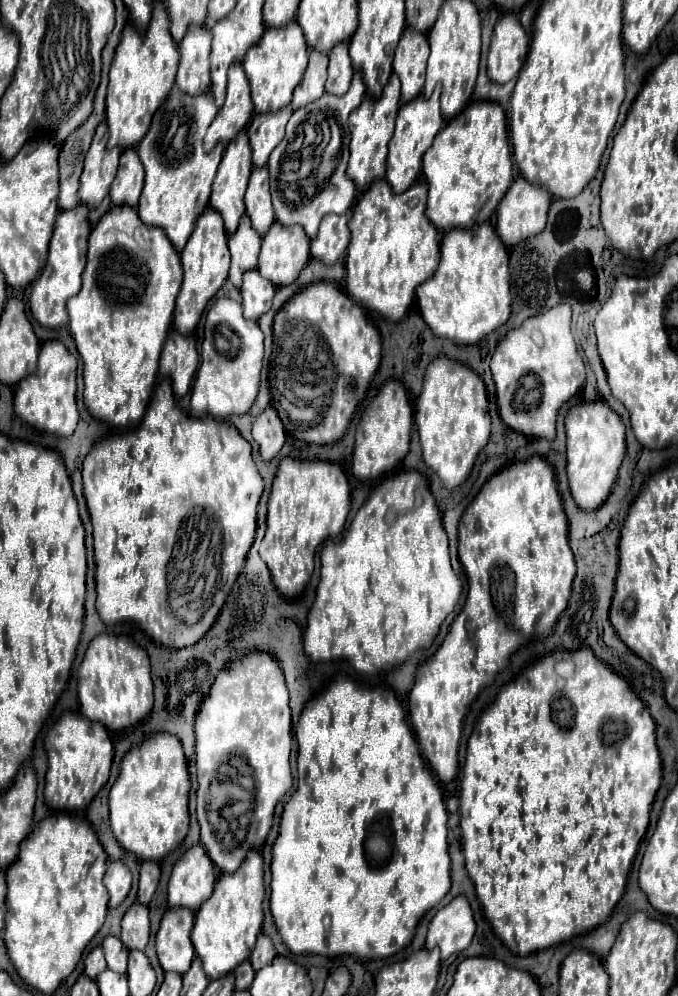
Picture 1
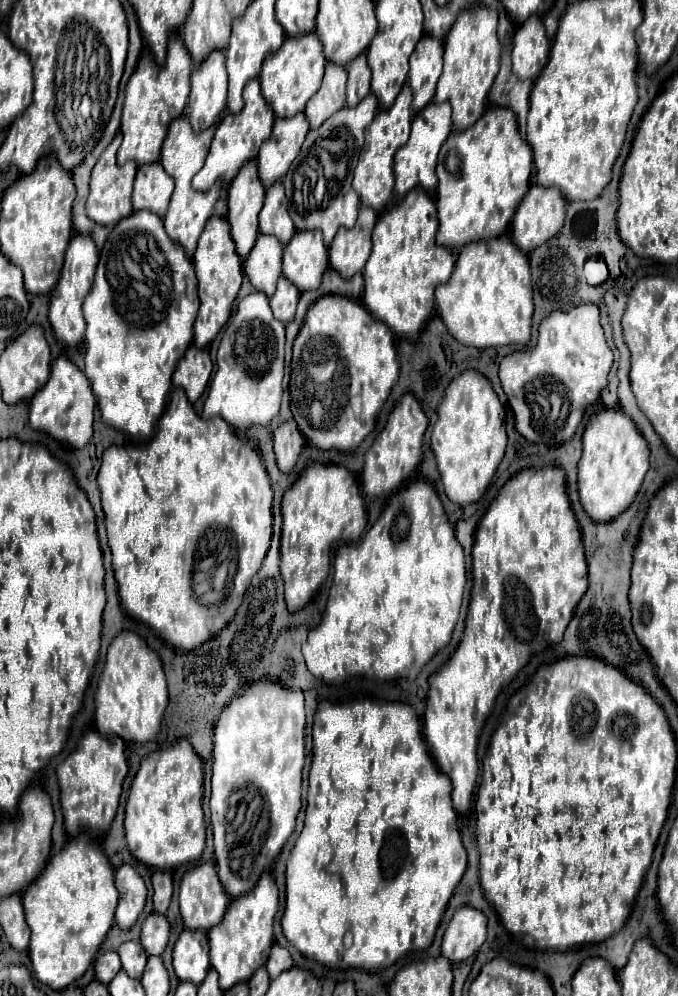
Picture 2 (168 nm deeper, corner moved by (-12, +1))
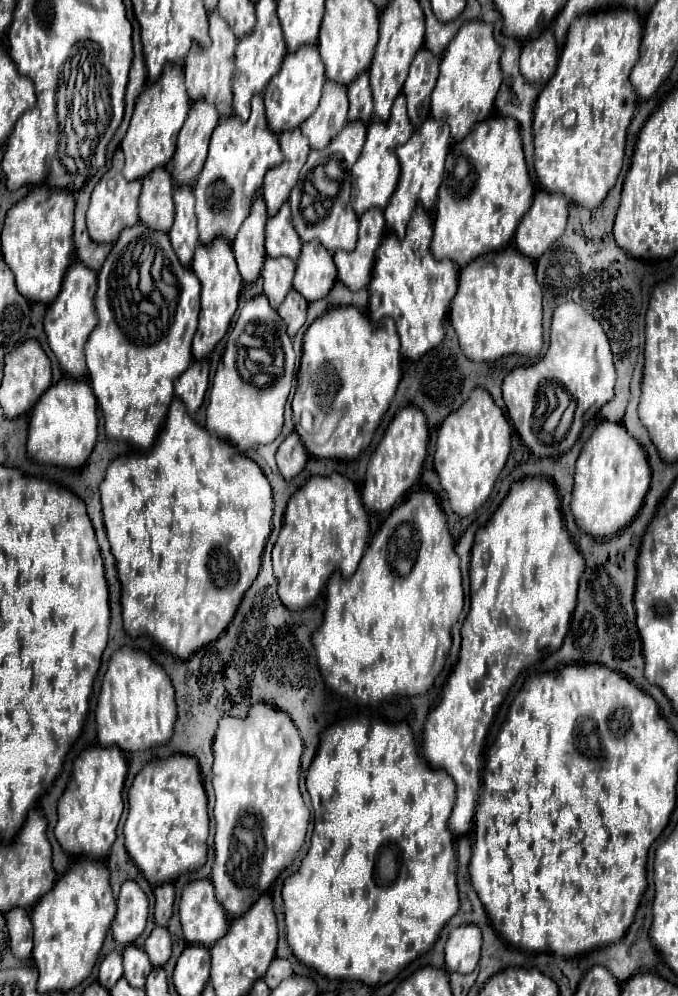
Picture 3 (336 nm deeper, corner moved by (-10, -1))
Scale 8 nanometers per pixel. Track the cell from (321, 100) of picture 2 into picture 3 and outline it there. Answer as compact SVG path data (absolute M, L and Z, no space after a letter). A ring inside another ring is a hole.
M326 81L322 89L322 101L318 109L306 119L300 129L308 137L312 149L322 149L330 137L336 137L340 129L346 125L348 113L348 95L346 87L334 81Z

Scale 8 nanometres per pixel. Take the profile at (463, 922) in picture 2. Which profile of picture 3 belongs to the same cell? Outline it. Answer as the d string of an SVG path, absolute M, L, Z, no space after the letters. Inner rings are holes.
M460 925L450 931L446 941L446 969L472 973L480 959L482 931L478 925Z

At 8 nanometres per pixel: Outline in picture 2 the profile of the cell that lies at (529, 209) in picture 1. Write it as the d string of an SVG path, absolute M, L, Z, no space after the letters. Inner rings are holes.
M532 185L514 215L512 241L524 253L530 253L550 237L554 237L558 229L562 229L564 217L564 195L556 187Z

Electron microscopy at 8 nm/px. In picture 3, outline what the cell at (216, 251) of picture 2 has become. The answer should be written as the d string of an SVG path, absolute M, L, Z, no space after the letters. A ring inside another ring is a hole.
M216 237L208 245L204 245L204 243L198 245L198 249L194 251L192 271L196 273L196 277L202 283L202 295L200 295L202 309L200 309L200 317L198 317L198 331L196 331L194 341L192 341L192 353L194 353L194 359L202 359L202 357L210 355L214 345L226 335L226 331L230 327L230 321L236 313L238 295L242 291L244 281L238 273L234 257L232 257L232 247L222 237Z

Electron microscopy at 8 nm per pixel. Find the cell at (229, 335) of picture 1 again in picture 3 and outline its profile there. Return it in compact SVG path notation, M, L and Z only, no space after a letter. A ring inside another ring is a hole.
M266 295L246 301L226 337L226 349L212 381L206 407L206 429L218 433L218 437L230 441L240 451L260 443L272 443L284 423L284 403L292 387L294 359L286 323L278 317L276 309L268 307Z

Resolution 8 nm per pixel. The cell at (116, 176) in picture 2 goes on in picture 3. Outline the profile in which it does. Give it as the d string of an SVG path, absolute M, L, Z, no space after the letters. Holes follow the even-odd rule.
M116 149L110 169L102 175L102 179L98 181L98 185L92 191L90 207L88 207L88 215L86 215L86 225L88 225L88 233L90 233L90 237L94 237L94 241L112 243L112 241L116 241L118 233L124 227L138 223L140 181L126 181L122 177L122 165L124 165L124 155L120 149Z

